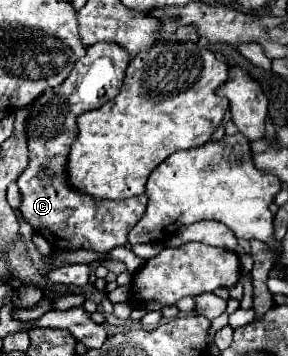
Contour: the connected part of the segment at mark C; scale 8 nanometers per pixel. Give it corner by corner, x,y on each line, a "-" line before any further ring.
94,44
86,50
86,56
80,58
70,72
70,78
66,78
60,86
46,90
42,96
38,96
30,104
30,116
26,120
26,132
28,132
28,148
30,148
30,164
18,178
18,186
22,192
22,206
20,214
22,218
34,228
34,232
42,234
56,250
96,250
96,252
110,252
116,246
126,244
128,232
136,226
136,222
142,218
146,212
146,202
148,198
144,194
128,198
128,200
106,200
98,202
96,198
90,198
88,194
82,194
78,190
72,190
66,180
66,154
76,140
78,128
76,128
76,118
84,114
86,110
100,108
106,104
110,98
114,98
120,92
120,86
124,82
124,72
130,62
130,54
122,50
122,46
114,44

